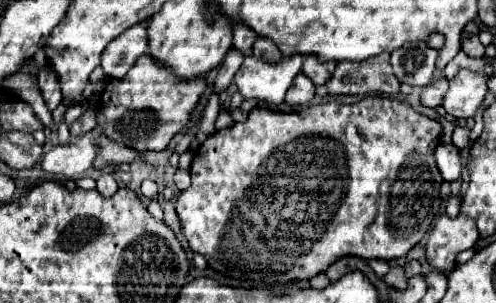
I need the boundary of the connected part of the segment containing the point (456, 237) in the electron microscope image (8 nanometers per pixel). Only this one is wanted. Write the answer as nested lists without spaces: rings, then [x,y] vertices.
[[[442,215],[428,237],[426,261],[438,271],[450,271],[454,269],[456,255],[474,247],[478,239],[480,233],[474,219],[466,215],[460,215],[456,219]]]

